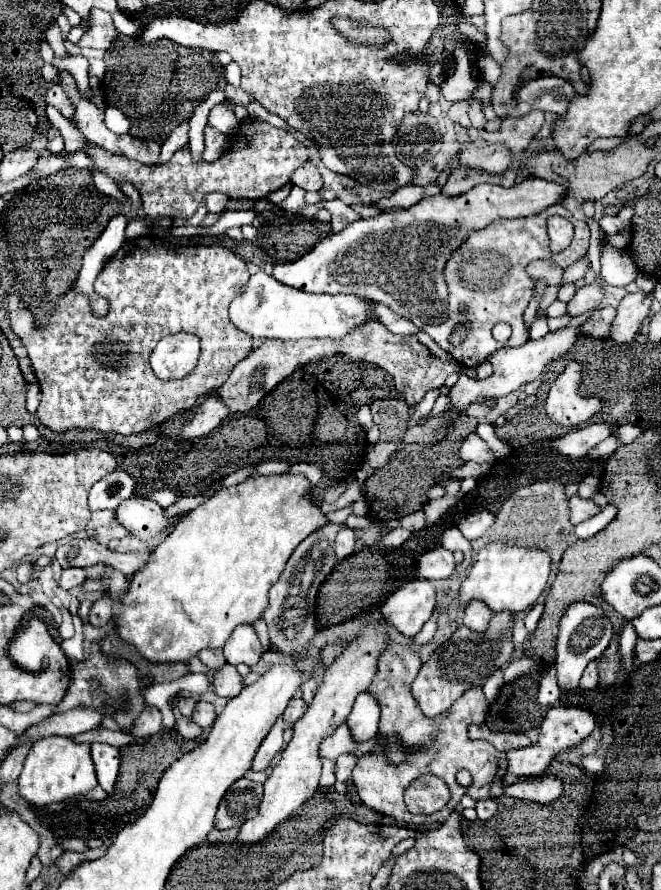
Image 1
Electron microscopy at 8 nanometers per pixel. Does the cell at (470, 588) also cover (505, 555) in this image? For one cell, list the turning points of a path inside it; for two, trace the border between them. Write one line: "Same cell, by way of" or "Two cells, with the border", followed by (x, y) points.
Same cell, by way of (480, 590)

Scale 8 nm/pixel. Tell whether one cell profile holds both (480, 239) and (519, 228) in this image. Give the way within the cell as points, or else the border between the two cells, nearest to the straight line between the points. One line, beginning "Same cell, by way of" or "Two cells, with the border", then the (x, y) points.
Same cell, by way of (501, 230)

